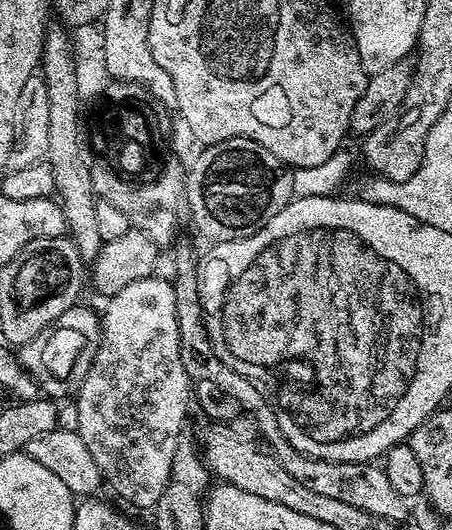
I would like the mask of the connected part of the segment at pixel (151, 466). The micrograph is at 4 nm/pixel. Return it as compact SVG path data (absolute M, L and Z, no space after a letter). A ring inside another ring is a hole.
M155 274L145 277L143 280L133 281L125 289L121 289L116 295L110 296L106 300L107 308L101 311L101 326L103 332L99 338L99 348L93 357L93 365L90 366L89 373L78 391L75 401L77 401L77 424L75 429L83 439L87 449L89 449L93 460L96 462L102 478L124 499L127 503L132 503L135 507L154 508L155 502L165 493L165 485L171 476L173 469L173 453L177 453L180 435L184 434L183 422L187 419L187 402L190 404L193 399L191 382L185 373L185 365L181 365L181 353L179 352L179 338L177 337L177 301L175 300L174 286L158 279Z

